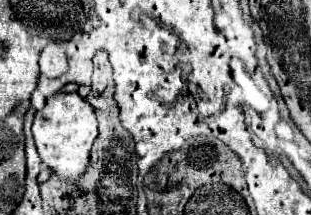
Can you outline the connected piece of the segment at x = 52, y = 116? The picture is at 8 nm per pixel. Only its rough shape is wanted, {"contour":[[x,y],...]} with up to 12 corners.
{"contour":[[77,92],[35,114],[33,138],[51,172],[77,186],[97,138]]}

